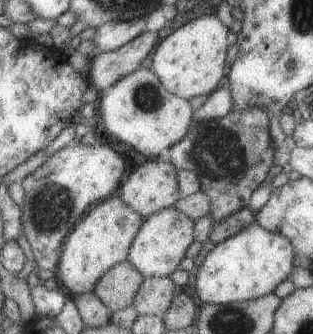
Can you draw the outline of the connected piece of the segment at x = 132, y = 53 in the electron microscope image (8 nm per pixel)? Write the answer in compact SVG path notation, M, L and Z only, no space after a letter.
M150 31L139 35L116 51L102 52L92 57L92 84L105 92L116 83L120 83L124 77L136 73L136 70L144 65L144 61L153 54L156 43L161 44L160 33Z

